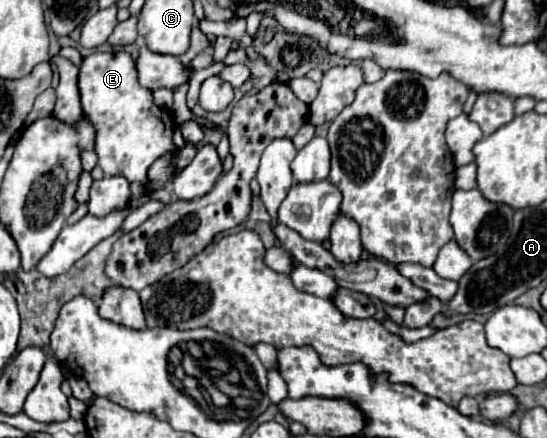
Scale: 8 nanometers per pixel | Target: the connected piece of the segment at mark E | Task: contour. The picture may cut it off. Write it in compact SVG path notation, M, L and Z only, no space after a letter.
M126 51L92 53L80 65L78 77L82 111L96 127L96 155L104 175L122 175L130 183L150 183L148 167L166 153L172 153L172 165L178 161L172 133L176 121L172 113L162 111L152 101L152 91L138 83L134 59Z

